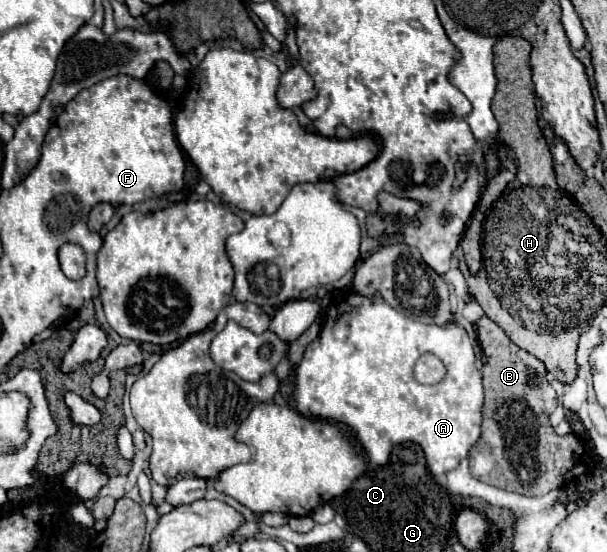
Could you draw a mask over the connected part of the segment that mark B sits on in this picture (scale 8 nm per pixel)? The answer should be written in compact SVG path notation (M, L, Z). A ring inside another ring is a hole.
M483 315L475 327L485 355L481 369L485 389L483 425L477 449L489 449L495 459L491 479L487 481L505 491L535 497L561 487L567 479L583 475L587 471L585 461L589 461L585 447L573 435L557 435L549 423L551 411L557 409L557 395L547 383L543 361L519 349L489 317Z

